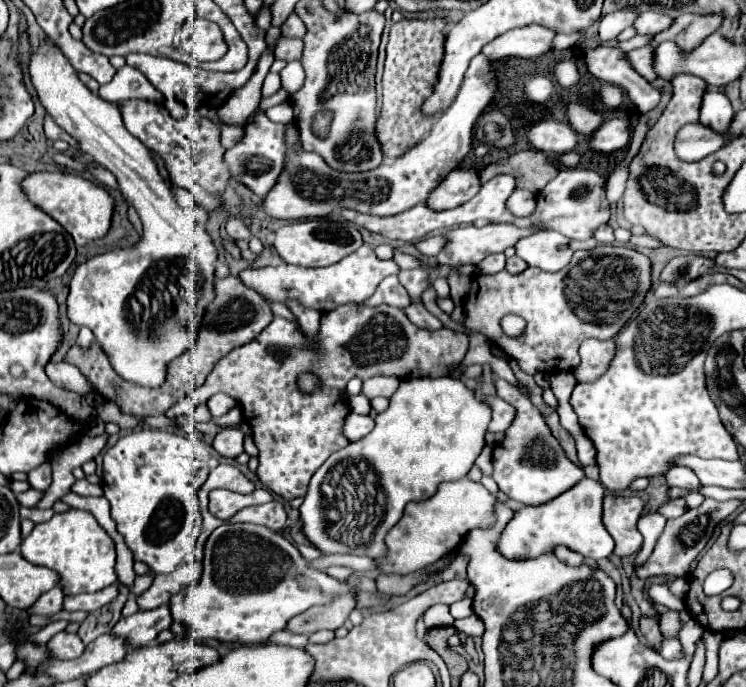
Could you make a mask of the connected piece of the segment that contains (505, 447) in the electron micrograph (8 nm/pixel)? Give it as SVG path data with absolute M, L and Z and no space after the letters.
M497 378L493 384L497 396L517 410L513 424L503 432L503 440L495 446L491 458L493 480L497 482L499 490L521 504L543 504L545 500L551 500L553 496L559 496L561 492L573 488L583 478L583 468L575 466L565 456L539 408L527 396L523 396L517 386L501 378Z

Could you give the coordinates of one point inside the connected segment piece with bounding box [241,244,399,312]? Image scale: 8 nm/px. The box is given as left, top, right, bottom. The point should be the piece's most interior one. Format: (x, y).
(354, 279)

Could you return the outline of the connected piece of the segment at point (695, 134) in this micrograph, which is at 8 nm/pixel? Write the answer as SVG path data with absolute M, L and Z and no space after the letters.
M687 124L677 134L677 156L685 162L697 162L717 152L725 144L725 138L703 124Z

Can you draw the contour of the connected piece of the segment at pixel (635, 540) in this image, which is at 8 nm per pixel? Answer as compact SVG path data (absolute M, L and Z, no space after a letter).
M605 494L603 500L603 524L615 540L613 554L633 556L641 550L643 538L637 530L637 520L643 514L643 500L635 494Z

